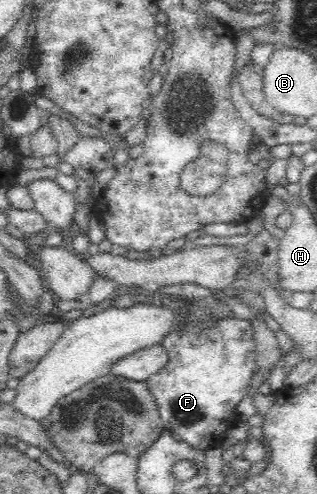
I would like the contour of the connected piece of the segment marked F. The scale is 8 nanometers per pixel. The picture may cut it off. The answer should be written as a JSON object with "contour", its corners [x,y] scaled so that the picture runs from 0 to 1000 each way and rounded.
{"contour":[[[716,644],[672,664],[577,664],[571,672],[539,672],[505,698],[530,713],[533,729],[521,745],[473,761],[457,775],[495,816],[517,862],[558,891],[584,893],[621,913],[691,905],[716,870],[757,850],[748,822],[789,785],[808,729],[795,658],[776,646]]]}

